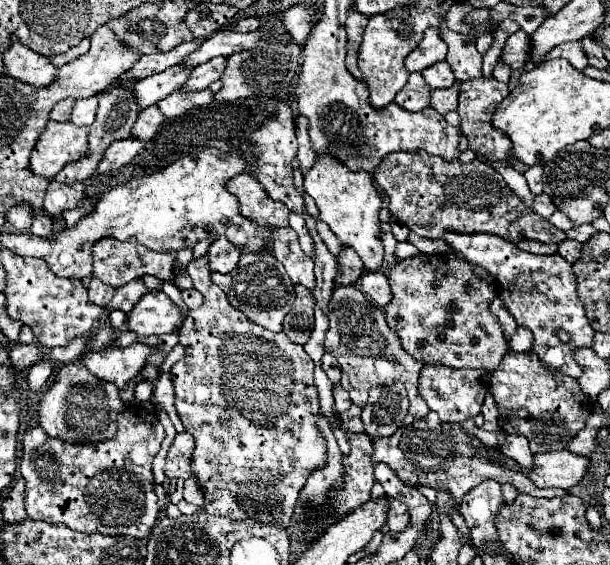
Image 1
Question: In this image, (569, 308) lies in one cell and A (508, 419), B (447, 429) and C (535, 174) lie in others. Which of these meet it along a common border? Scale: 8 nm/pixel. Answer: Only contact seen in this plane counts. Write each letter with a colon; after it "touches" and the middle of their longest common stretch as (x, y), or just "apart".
A: touches (552, 369)
B: apart
C: apart

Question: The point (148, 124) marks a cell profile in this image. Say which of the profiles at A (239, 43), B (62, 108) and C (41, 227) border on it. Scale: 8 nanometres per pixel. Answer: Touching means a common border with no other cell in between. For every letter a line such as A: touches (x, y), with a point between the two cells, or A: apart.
A: apart
B: apart
C: apart

